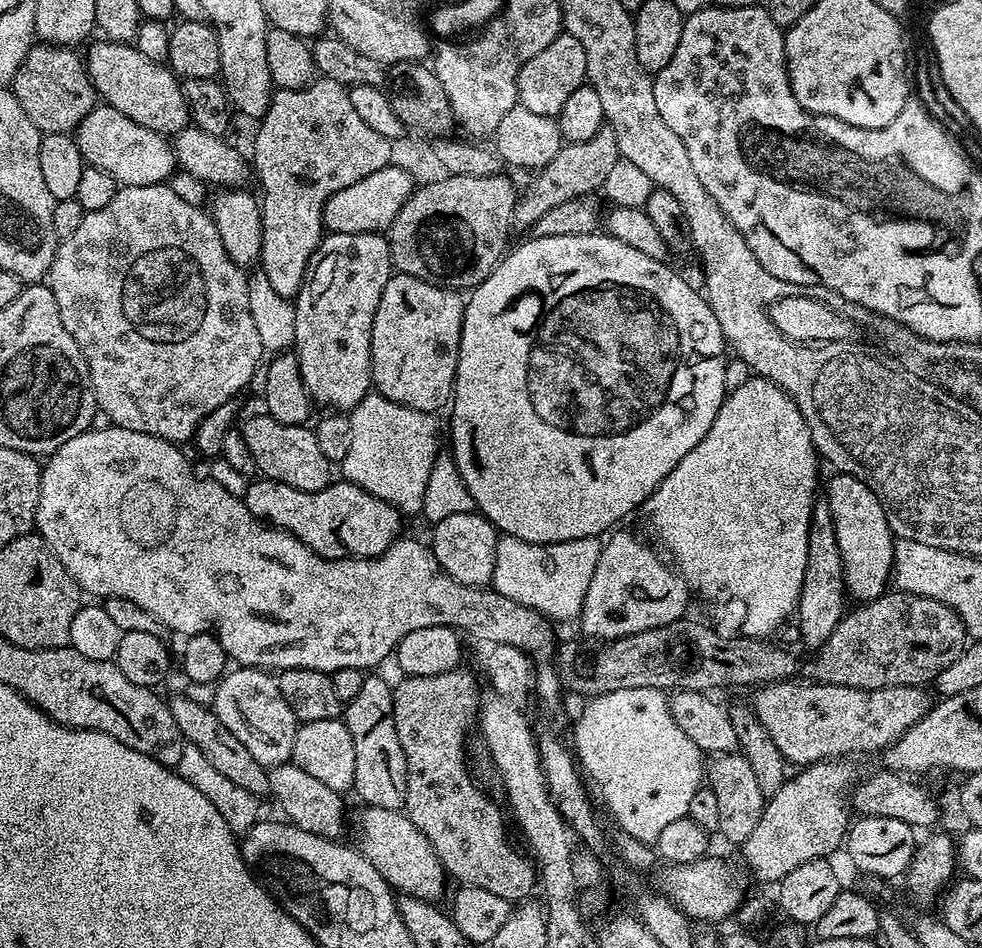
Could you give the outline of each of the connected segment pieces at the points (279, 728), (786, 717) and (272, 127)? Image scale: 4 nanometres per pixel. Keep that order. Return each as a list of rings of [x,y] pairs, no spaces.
[[[240,666],[235,670],[229,671],[216,685],[216,717],[230,734],[234,734],[234,738],[238,738],[238,742],[242,742],[242,746],[246,746],[246,750],[250,750],[250,754],[254,754],[254,758],[258,758],[260,764],[289,763],[298,721],[294,710],[286,706],[282,690],[278,690],[276,676],[259,668]]]
[[[768,682],[755,689],[751,707],[766,726],[774,746],[789,765],[853,758],[863,752],[883,753],[921,720],[930,709],[923,687],[851,688],[823,682]]]
[[[325,78],[313,79],[304,88],[273,91],[272,105],[259,124],[251,163],[254,165],[254,176],[260,179],[259,191],[272,192],[272,196],[276,196],[276,204],[272,204],[272,216],[264,219],[268,223],[268,232],[276,232],[276,216],[280,216],[280,212],[284,212],[284,216],[312,220],[312,216],[316,216],[316,208],[324,208],[326,201],[338,190],[346,190],[346,186],[362,182],[366,174],[374,174],[374,170],[382,170],[394,160],[393,141],[382,138],[382,134],[370,130],[370,126],[358,118],[354,105],[350,103],[347,87]]]

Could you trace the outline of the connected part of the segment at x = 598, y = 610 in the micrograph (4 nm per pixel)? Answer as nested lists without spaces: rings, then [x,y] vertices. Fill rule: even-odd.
[[[613,531],[607,537],[609,540],[603,541],[598,566],[594,566],[594,578],[590,578],[590,590],[586,590],[578,617],[578,625],[592,642],[607,642],[642,630],[654,630],[685,619],[687,613],[684,611],[688,608],[690,589],[684,577],[655,547],[648,548],[647,542],[632,532],[620,531]]]

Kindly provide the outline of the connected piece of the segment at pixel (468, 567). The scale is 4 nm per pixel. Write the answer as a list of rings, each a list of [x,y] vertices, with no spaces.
[[[454,510],[450,515],[441,516],[435,521],[433,528],[436,529],[432,532],[432,540],[430,539],[432,553],[434,558],[438,558],[442,570],[450,574],[450,578],[454,578],[454,582],[462,582],[475,588],[491,585],[498,533],[485,516],[475,510]]]

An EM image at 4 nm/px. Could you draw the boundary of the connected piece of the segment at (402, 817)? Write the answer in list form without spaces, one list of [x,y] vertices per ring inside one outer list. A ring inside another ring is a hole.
[[[360,806],[356,812],[356,836],[360,839],[359,852],[397,893],[431,902],[440,902],[443,898],[446,873],[442,862],[430,846],[430,838],[403,811]]]

